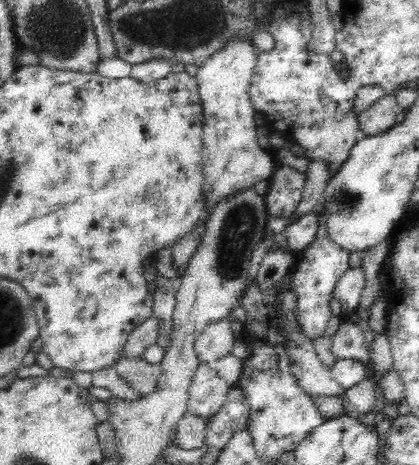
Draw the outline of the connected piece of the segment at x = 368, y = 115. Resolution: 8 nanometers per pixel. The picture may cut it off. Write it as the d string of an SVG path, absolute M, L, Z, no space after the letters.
M388 93L364 112L357 114L361 135L376 136L396 125L397 101L394 93Z

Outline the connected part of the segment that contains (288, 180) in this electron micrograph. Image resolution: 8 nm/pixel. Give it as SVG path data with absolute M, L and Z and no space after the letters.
M279 165L268 180L269 187L264 194L267 213L285 219L298 208L302 198L306 174L289 165Z

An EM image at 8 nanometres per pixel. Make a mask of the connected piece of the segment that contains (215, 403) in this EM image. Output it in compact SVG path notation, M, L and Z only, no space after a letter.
M201 363L189 386L189 411L204 419L204 424L224 404L231 386L208 363Z

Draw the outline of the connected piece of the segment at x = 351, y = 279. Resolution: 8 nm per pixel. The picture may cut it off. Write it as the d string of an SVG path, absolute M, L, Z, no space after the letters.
M349 267L337 280L333 297L342 305L342 316L357 312L365 284L362 267Z

